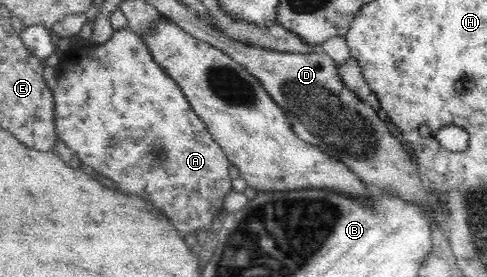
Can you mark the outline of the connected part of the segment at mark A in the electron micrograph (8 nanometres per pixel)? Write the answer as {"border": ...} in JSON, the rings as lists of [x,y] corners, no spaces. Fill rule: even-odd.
{"border":[[[130,27],[114,31],[111,38],[104,44],[82,44],[72,46],[61,55],[60,65],[56,68],[58,83],[56,88],[51,89],[54,98],[53,105],[55,117],[55,129],[59,135],[59,140],[64,141],[66,146],[70,147],[81,160],[82,163],[89,165],[93,170],[98,172],[100,176],[108,178],[116,184],[118,192],[128,193],[128,195],[136,195],[144,201],[150,203],[155,209],[162,211],[166,217],[170,217],[170,221],[174,223],[174,227],[178,229],[178,233],[182,233],[182,237],[188,237],[192,233],[198,233],[200,229],[211,231],[214,221],[223,213],[224,199],[226,195],[233,191],[233,180],[230,179],[228,168],[229,160],[225,152],[221,149],[212,134],[208,131],[206,124],[197,116],[193,110],[191,103],[183,94],[180,86],[174,81],[153,59],[147,45],[142,37],[132,31]]]}

